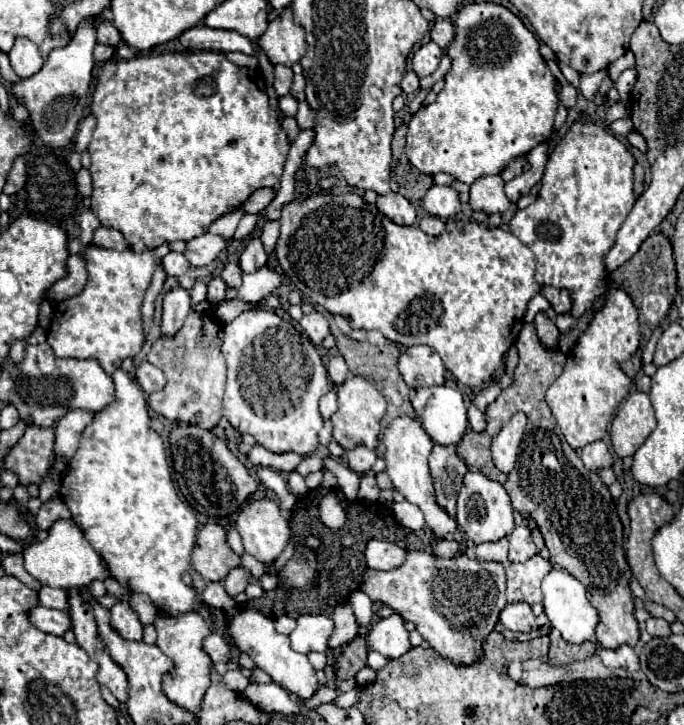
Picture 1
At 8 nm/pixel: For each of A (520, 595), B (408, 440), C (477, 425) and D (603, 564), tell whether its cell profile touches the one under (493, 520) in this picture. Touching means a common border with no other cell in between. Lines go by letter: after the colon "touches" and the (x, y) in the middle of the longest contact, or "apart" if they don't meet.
A: apart
B: touches (460, 528)
C: apart
D: touches (499, 483)

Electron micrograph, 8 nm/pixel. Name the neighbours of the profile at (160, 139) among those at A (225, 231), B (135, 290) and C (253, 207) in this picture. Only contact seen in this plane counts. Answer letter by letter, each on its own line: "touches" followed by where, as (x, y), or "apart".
A: touches (222, 215)
B: touches (148, 249)
C: touches (254, 191)

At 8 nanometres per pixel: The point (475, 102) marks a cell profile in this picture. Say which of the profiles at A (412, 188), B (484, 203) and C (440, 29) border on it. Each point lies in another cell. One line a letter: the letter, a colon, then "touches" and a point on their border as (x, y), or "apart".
A: touches (407, 156)
B: touches (484, 175)
C: touches (453, 38)

